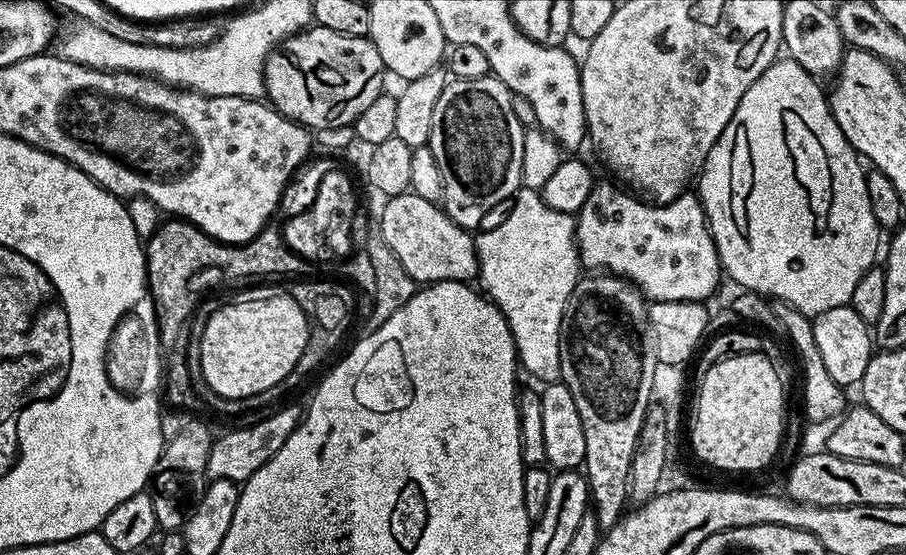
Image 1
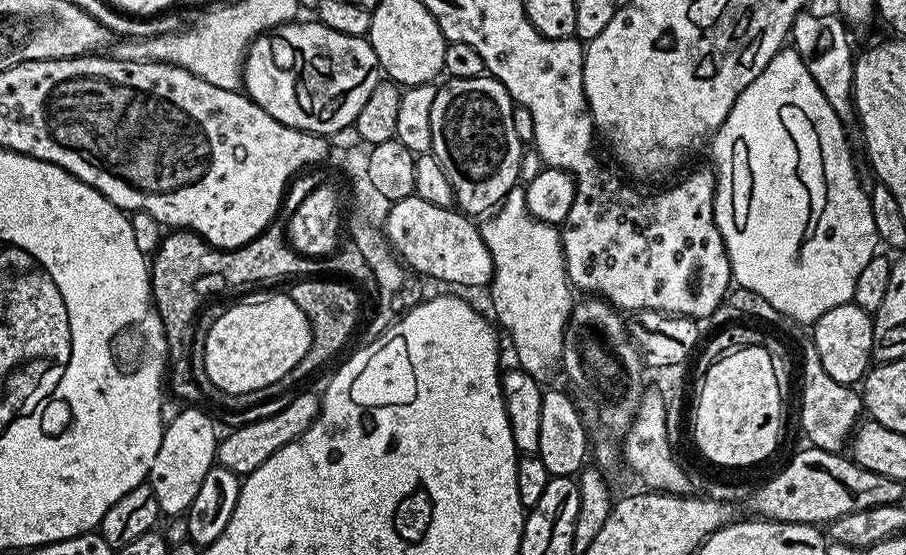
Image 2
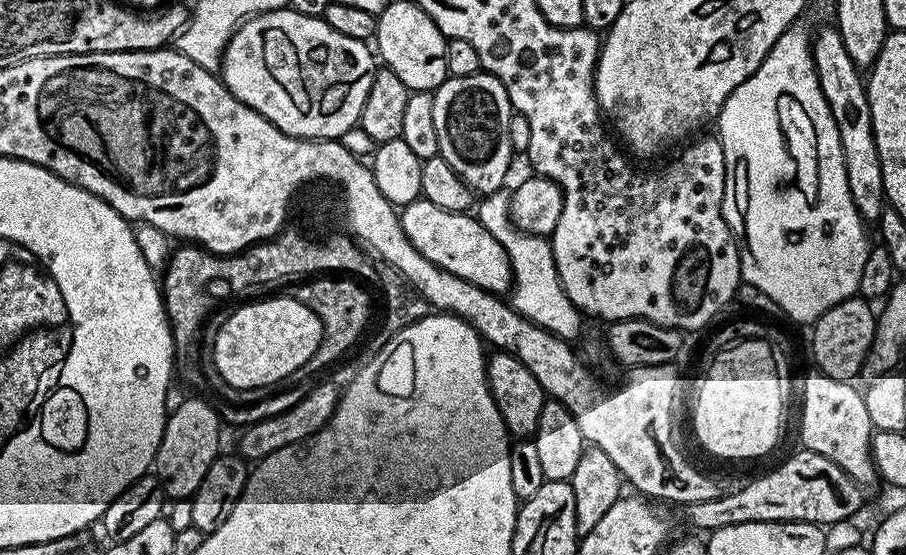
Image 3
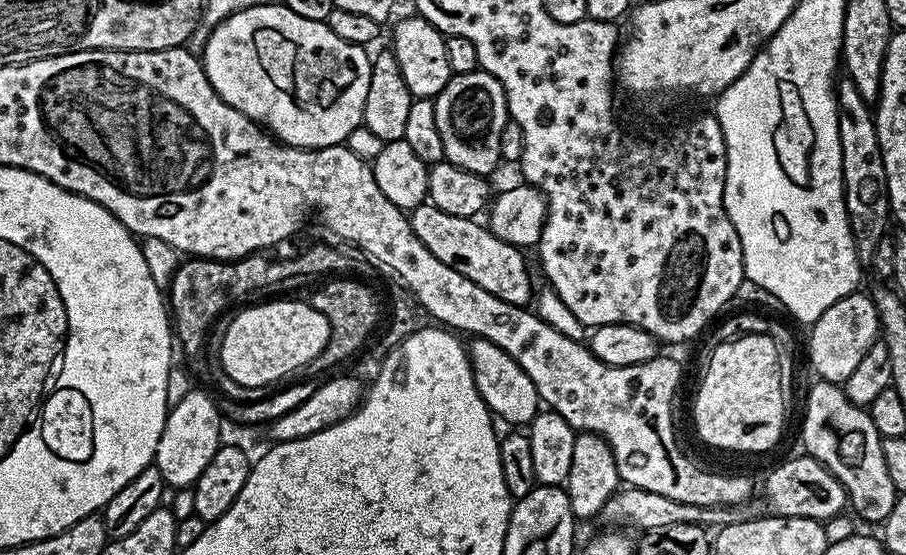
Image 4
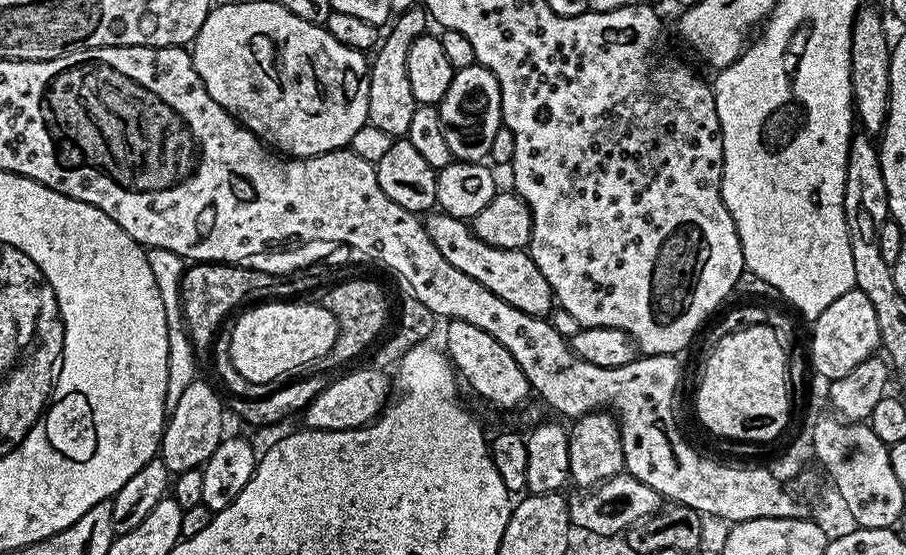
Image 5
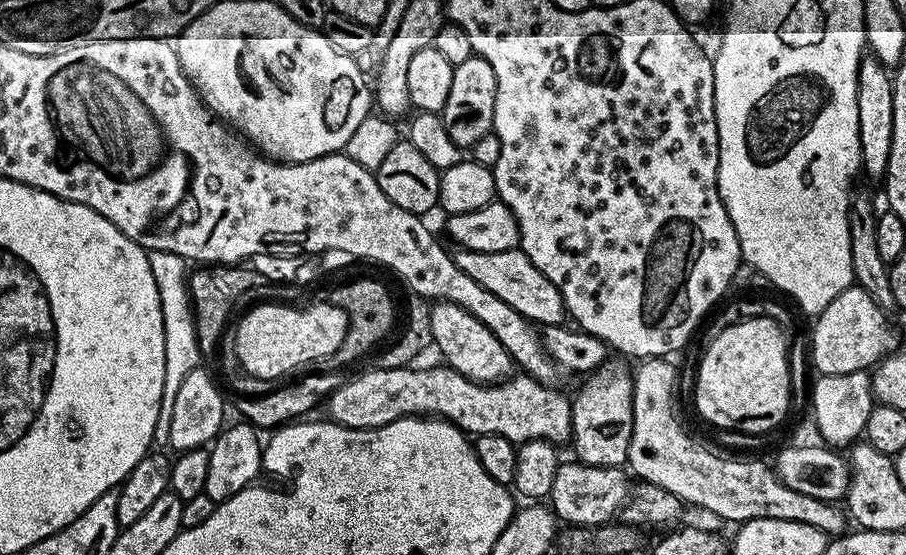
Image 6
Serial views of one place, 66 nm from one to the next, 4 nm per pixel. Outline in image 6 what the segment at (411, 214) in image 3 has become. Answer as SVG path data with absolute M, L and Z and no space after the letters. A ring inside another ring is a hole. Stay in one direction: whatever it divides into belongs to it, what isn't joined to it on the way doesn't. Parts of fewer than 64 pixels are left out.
M456 248L454 259L462 274L474 278L474 282L478 282L478 286L485 290L490 290L490 294L498 294L498 298L502 298L506 306L514 306L514 310L531 320L533 325L565 323L566 309L558 286L554 286L554 282L550 282L550 278L546 278L546 274L542 274L542 270L534 266L534 262L530 262L526 253L514 248L498 254L482 254L478 250Z

